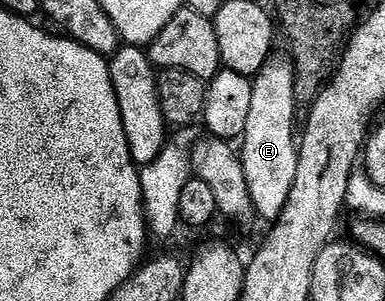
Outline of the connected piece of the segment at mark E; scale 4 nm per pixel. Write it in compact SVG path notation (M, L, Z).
M279 56L270 59L264 70L253 80L250 113L247 126L241 136L243 148L239 150L244 177L247 178L248 192L251 194L253 209L266 222L277 220L290 197L298 169L299 148L293 126L297 103L294 98L296 72L293 61Z

